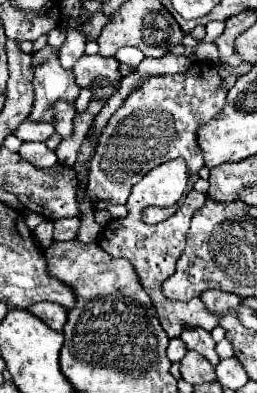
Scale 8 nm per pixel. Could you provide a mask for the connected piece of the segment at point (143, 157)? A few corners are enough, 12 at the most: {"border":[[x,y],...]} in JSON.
{"border":[[209,64],[153,76],[109,118],[95,208],[127,204],[155,166],[203,168],[197,128],[227,90]]}

